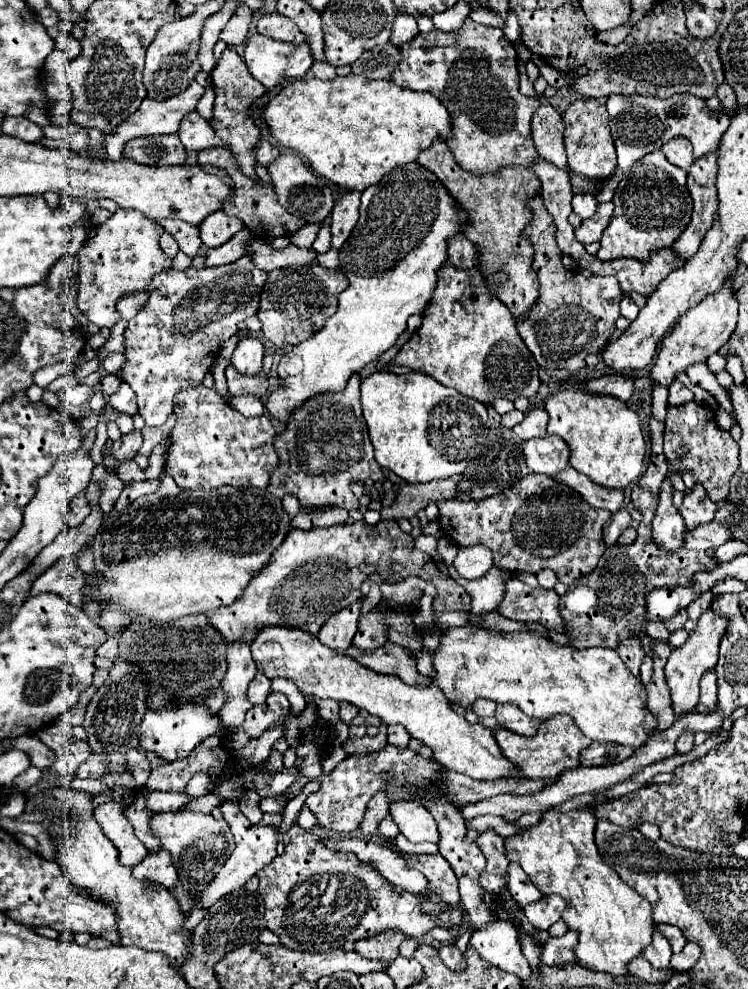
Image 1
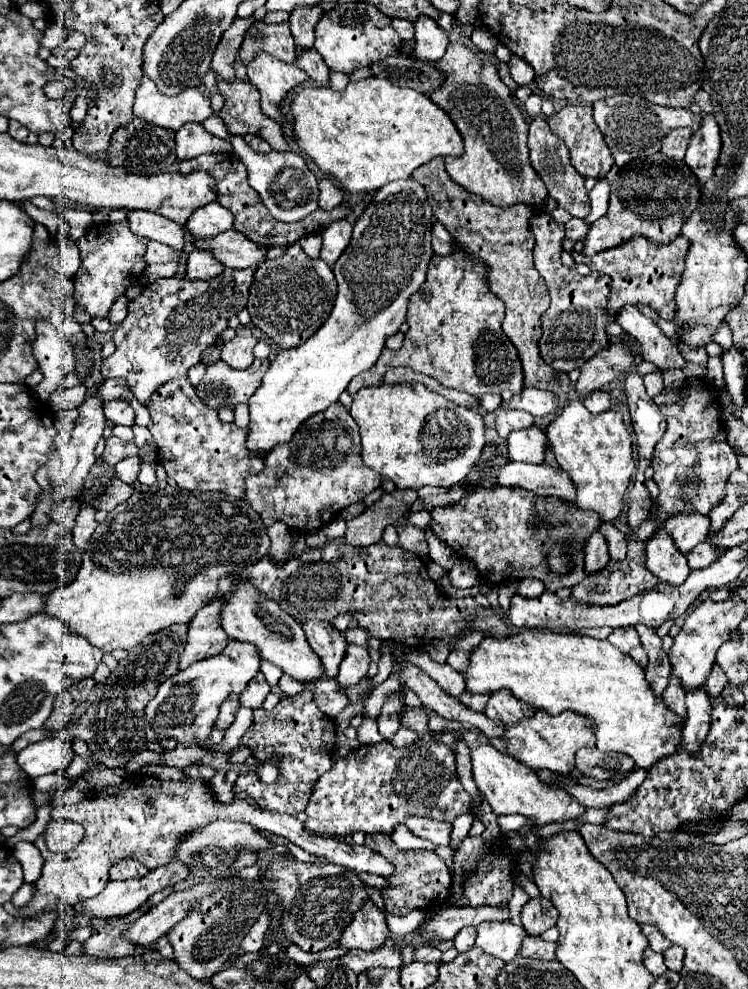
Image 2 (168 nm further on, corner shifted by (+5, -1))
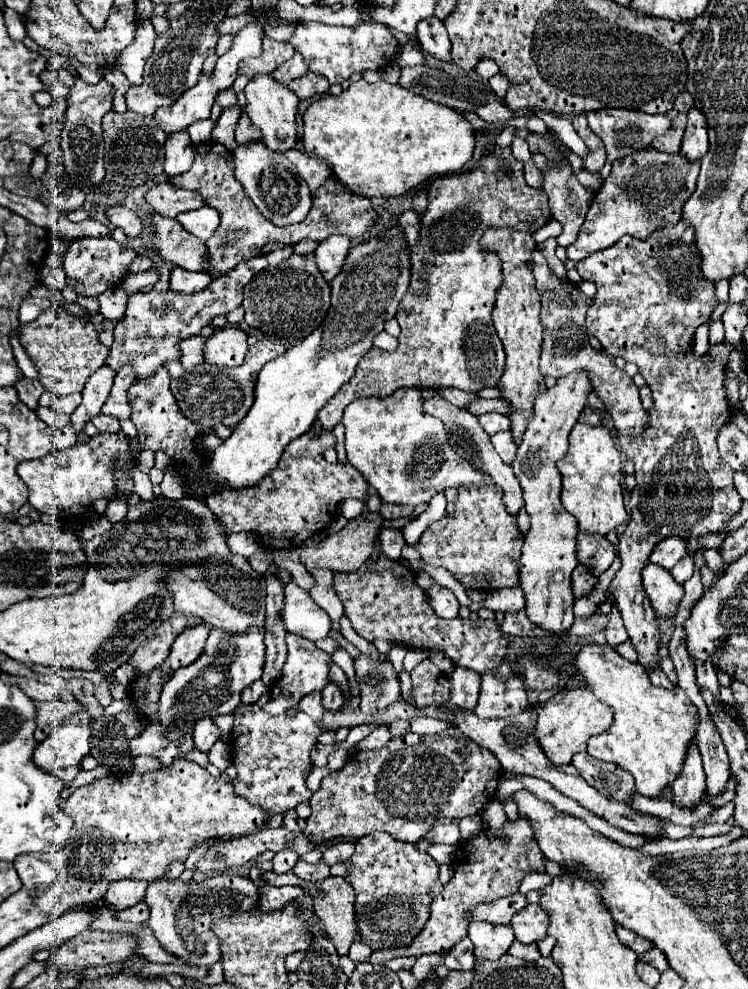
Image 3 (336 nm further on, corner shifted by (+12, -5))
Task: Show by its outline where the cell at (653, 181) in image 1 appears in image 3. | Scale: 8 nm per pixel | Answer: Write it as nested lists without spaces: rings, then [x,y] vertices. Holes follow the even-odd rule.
[[[654,148],[640,150],[622,160],[614,160],[610,174],[604,178],[600,190],[594,194],[586,220],[574,244],[566,248],[572,262],[584,260],[588,254],[616,244],[622,236],[648,238],[664,224],[676,224],[682,218],[682,206],[696,188],[700,162],[686,160],[680,154],[664,154]]]

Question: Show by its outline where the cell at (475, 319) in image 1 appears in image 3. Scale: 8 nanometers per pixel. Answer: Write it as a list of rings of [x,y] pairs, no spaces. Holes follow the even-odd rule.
[[[494,146],[492,154],[480,160],[480,166],[466,174],[452,174],[434,178],[428,186],[428,206],[422,214],[420,240],[416,246],[408,246],[412,276],[410,286],[404,298],[400,300],[400,308],[396,312],[396,320],[402,328],[398,336],[398,348],[394,352],[386,352],[380,348],[370,348],[366,356],[360,360],[356,374],[352,380],[328,400],[328,404],[318,412],[316,418],[316,436],[334,430],[334,426],[342,420],[344,408],[358,398],[378,396],[386,398],[398,388],[446,388],[454,386],[466,392],[478,392],[486,386],[496,386],[504,372],[504,348],[492,324],[492,310],[496,302],[496,292],[502,286],[502,264],[494,252],[486,252],[480,246],[480,238],[488,228],[516,228],[528,234],[534,234],[552,218],[548,196],[544,190],[534,190],[526,186],[522,164],[514,160],[510,148]]]

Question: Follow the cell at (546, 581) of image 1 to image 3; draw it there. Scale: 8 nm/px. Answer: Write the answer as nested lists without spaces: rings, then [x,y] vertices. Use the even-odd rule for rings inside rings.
[[[500,588],[496,592],[490,592],[484,600],[484,606],[490,610],[500,612],[518,612],[524,608],[524,594],[520,588]]]

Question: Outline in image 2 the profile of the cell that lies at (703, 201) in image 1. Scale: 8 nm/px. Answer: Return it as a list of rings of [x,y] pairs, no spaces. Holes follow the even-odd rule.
[[[705,114],[701,130],[695,132],[693,138],[689,140],[685,156],[685,164],[697,176],[699,188],[703,188],[715,176],[719,154],[721,154],[721,136],[717,120],[711,114]]]

